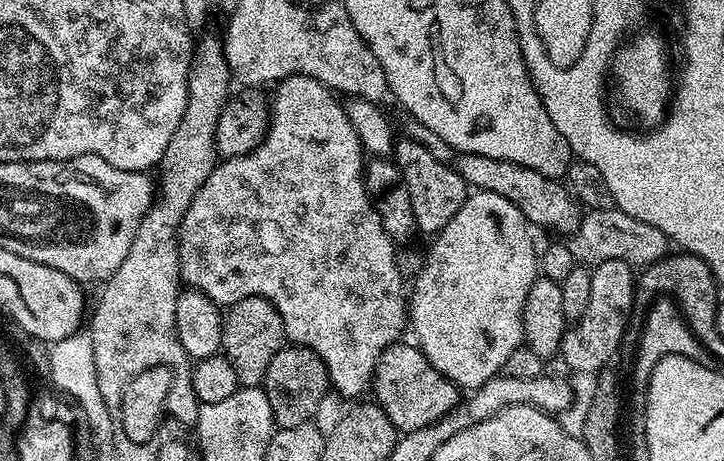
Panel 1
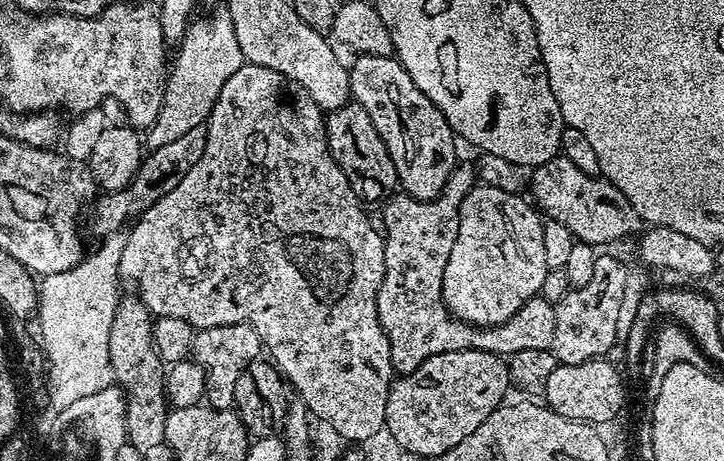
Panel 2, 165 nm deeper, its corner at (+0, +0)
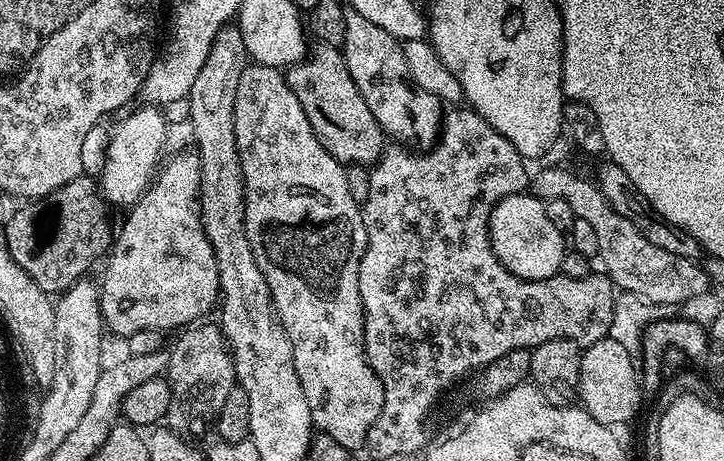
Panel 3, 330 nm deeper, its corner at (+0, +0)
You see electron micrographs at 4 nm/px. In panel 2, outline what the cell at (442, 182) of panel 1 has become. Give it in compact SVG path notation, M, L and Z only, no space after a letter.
M362 55L353 60L356 61L351 62L348 69L351 99L370 114L374 130L378 130L382 142L386 142L386 150L390 150L390 158L394 158L399 187L415 200L438 199L452 177L452 171L458 167L458 137L450 122L446 122L442 110L414 86L414 78L406 74L399 60L392 56Z

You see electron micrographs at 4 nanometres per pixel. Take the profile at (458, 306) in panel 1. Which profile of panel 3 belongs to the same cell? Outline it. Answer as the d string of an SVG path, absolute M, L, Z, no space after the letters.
M522 191L502 198L502 202L498 202L492 207L492 213L488 219L488 241L492 243L492 253L502 262L502 266L506 266L508 272L512 272L523 280L545 280L557 275L564 261L565 233L560 232L558 226L554 226L554 222L550 222L544 205L545 201L541 200L539 196Z

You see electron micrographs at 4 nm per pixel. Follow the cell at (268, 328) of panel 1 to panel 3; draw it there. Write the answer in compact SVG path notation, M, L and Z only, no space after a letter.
M208 323L185 327L170 346L166 379L172 397L166 424L176 435L185 438L200 436L207 428L209 431L230 390L237 387L236 367L228 351L228 339L215 323Z

